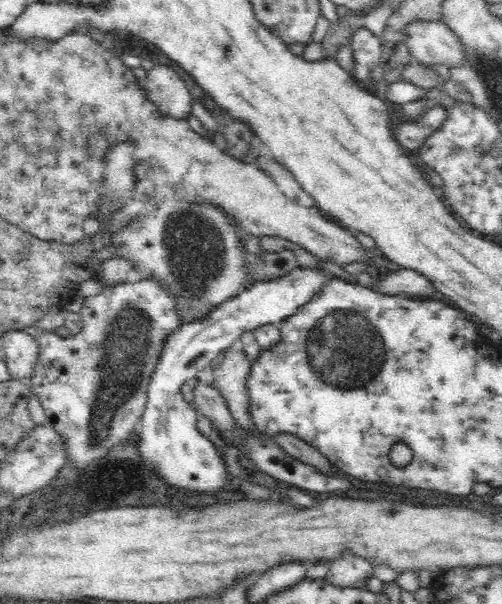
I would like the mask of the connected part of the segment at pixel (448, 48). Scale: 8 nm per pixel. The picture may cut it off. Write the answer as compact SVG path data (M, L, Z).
M415 17L406 22L401 40L412 56L426 64L438 65L461 62L462 52L457 37L446 28L441 19Z

